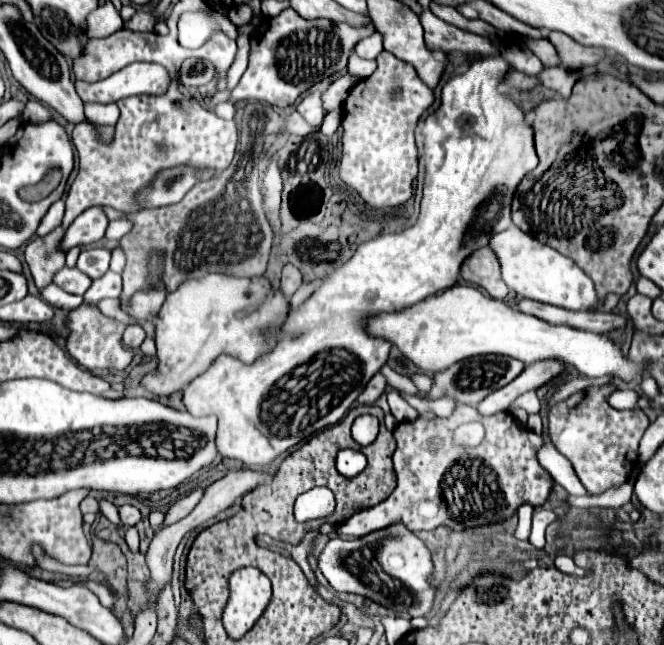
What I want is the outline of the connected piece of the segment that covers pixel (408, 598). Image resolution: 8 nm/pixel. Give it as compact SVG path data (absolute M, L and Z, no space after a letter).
M402 524L354 540L332 538L322 552L318 566L336 592L360 594L392 612L408 612L410 616L424 616L432 608L436 590L428 584L428 576L432 574L430 550Z

